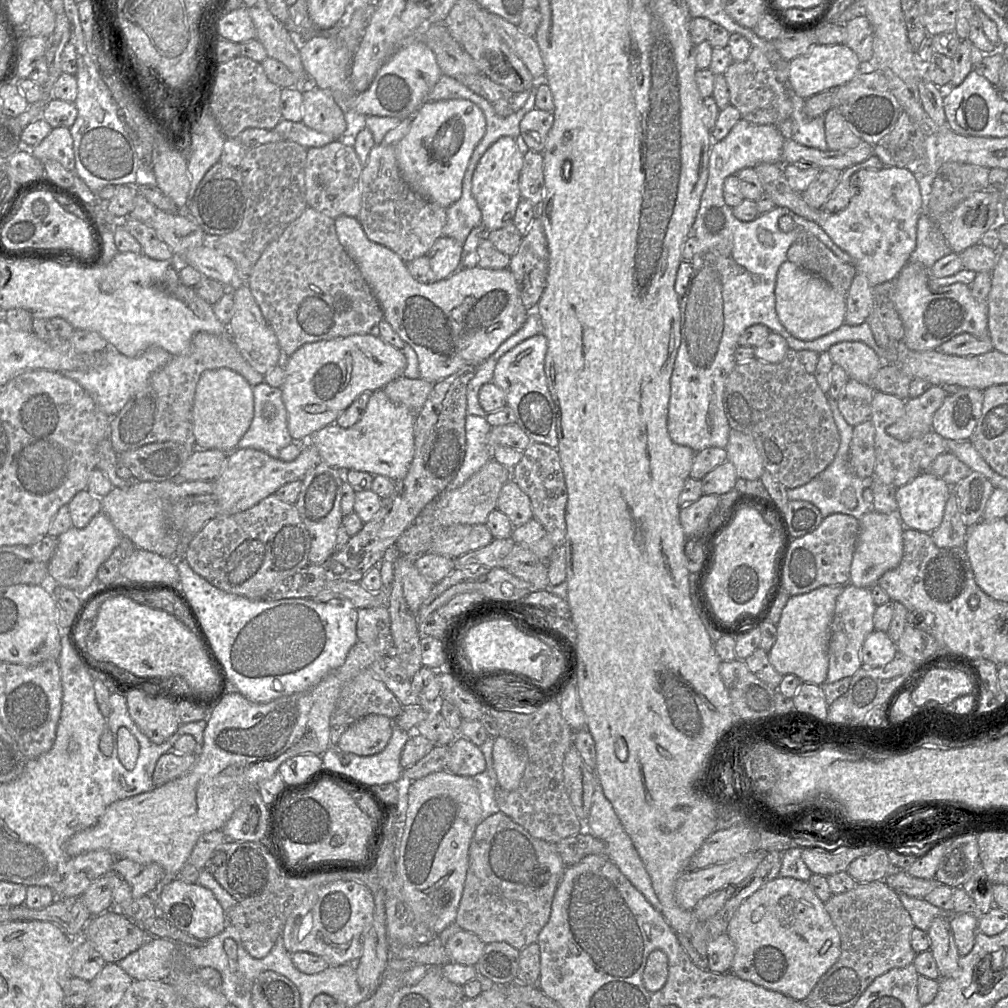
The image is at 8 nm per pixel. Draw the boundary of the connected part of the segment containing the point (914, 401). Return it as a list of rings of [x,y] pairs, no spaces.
[[[931,386],[926,392],[916,398],[909,398],[905,403],[904,415],[887,428],[887,433],[900,441],[924,435],[932,430],[933,416],[947,396],[942,386]]]

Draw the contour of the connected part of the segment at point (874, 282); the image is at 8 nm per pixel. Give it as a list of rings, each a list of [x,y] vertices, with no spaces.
[[[761,163],[754,167],[764,192],[770,194],[776,206],[789,208],[797,215],[816,222],[831,240],[854,260],[857,273],[863,274],[873,287],[891,281],[909,262],[916,247],[917,223],[924,204],[919,183],[906,167],[863,169],[853,174],[850,184],[854,196],[848,206],[836,213],[810,207],[790,186],[781,164]]]

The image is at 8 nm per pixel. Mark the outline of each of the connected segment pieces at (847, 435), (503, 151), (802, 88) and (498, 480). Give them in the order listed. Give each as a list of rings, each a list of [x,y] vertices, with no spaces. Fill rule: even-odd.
[[[828,397],[828,403],[832,410],[833,418],[840,435],[839,449],[835,455],[834,460],[821,473],[811,479],[808,483],[793,489],[787,489],[787,497],[789,500],[803,500],[812,503],[819,509],[823,518],[833,513],[842,513],[851,515],[856,519],[860,519],[866,512],[872,510],[872,503],[866,502],[862,494],[865,488],[871,487],[874,476],[859,478],[851,473],[848,460],[848,452],[852,439],[853,426],[848,424],[844,417],[841,415],[840,411],[838,410],[836,399]],[[846,488],[852,488],[855,492],[857,505],[853,509],[846,508],[840,502],[840,494]]]
[[[500,137],[479,160],[472,178],[472,194],[482,214],[482,226],[486,232],[497,230],[513,223],[521,194],[519,189],[520,171],[524,154],[520,139]]]
[[[816,43],[808,51],[789,63],[789,86],[803,99],[835,89],[849,82],[858,72],[860,61],[846,44],[823,45]]]
[[[491,458],[478,472],[462,486],[445,490],[435,498],[433,516],[444,526],[486,524],[488,515],[497,509],[497,500],[503,485],[511,479],[511,469]]]

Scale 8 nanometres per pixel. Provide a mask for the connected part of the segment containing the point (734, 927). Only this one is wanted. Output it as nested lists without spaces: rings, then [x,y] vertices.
[[[777,877],[745,899],[727,931],[735,945],[731,972],[768,990],[803,1001],[841,955],[840,934],[807,881]]]

